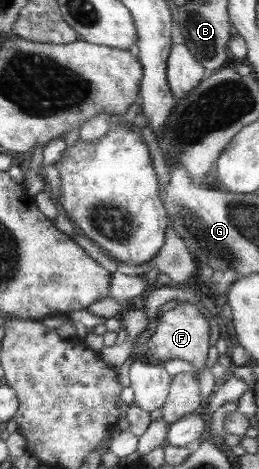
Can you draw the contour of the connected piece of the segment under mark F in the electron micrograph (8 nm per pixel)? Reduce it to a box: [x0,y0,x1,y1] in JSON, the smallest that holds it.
[147,301,209,371]

